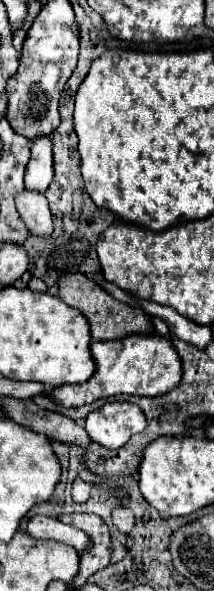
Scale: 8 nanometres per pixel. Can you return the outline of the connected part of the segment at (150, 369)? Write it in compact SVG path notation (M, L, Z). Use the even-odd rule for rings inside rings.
M157 334L151 336L127 336L123 340L111 342L91 342L91 356L95 360L95 374L85 384L69 384L65 388L53 388L47 396L63 406L77 408L91 404L97 398L109 398L117 394L137 394L137 396L161 396L179 384L181 380L181 360L173 350L175 346Z

